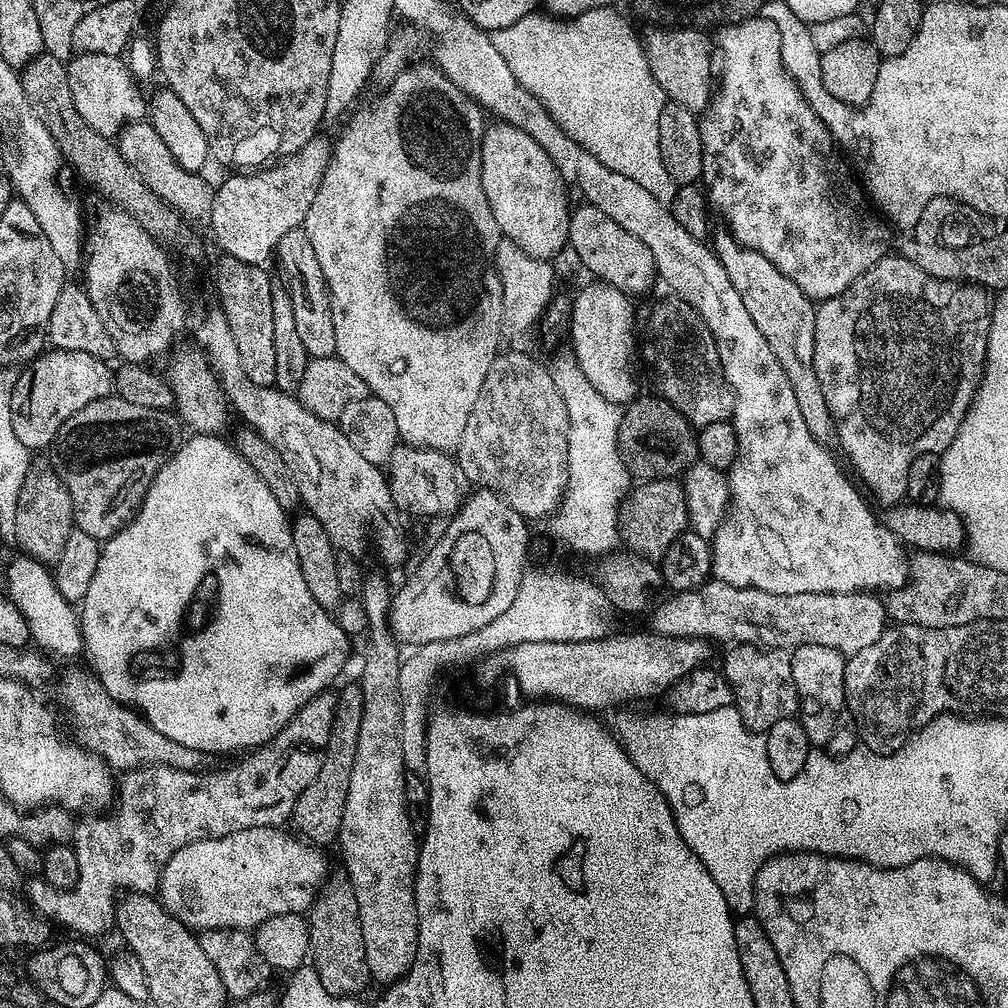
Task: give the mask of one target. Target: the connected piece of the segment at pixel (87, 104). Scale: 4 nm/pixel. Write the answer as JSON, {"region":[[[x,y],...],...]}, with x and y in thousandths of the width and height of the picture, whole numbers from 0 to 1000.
{"region":[[[79,54],[66,61],[66,64],[73,105],[77,105],[77,113],[81,113],[81,117],[85,117],[97,133],[115,137],[126,123],[138,123],[144,118],[149,107],[148,100],[143,100],[140,84],[119,56]]]}

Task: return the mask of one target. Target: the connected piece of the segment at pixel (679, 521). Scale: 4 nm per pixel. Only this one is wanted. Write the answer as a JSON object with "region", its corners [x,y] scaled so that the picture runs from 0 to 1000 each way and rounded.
{"region":[[[647,474],[634,484],[628,483],[625,495],[617,504],[617,536],[624,540],[626,547],[643,556],[655,557],[669,542],[678,528],[684,527],[683,499],[679,481],[671,474]]]}

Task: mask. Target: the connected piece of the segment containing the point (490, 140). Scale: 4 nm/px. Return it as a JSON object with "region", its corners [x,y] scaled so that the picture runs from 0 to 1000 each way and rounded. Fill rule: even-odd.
{"region":[[[492,121],[480,132],[478,141],[478,187],[482,188],[482,196],[486,200],[486,208],[490,208],[490,216],[494,220],[497,231],[503,237],[509,238],[522,252],[526,252],[535,258],[547,259],[548,254],[555,252],[563,242],[563,216],[565,213],[565,201],[563,202],[563,190],[556,171],[552,168],[552,162],[516,127],[509,123]]]}

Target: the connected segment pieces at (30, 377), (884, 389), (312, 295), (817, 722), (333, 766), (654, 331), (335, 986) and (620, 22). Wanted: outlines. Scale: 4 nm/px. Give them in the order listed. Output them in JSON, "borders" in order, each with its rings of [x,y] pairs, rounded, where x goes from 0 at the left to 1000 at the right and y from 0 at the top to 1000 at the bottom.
{"borders":[[[[52,345],[36,354],[31,362],[23,366],[21,373],[17,372],[12,386],[12,414],[14,415],[14,431],[18,431],[18,438],[30,446],[47,445],[56,436],[58,427],[65,415],[77,411],[81,403],[101,396],[102,393],[112,392],[113,369],[104,358],[93,355],[77,347],[62,347]]],[[[882,252],[876,254],[871,261],[869,261],[865,267],[860,270],[858,274],[853,274],[848,278],[843,285],[840,286],[835,292],[830,294],[824,294],[822,298],[816,299],[810,306],[810,326],[808,327],[808,367],[812,371],[812,379],[815,379],[815,391],[819,391],[819,403],[823,407],[825,417],[829,420],[829,428],[827,430],[828,436],[833,436],[833,444],[841,451],[841,456],[845,459],[844,467],[850,468],[853,471],[852,479],[865,487],[864,495],[871,499],[877,500],[876,502],[888,502],[900,493],[901,487],[899,486],[899,470],[903,470],[903,458],[907,458],[907,454],[911,454],[911,450],[919,450],[920,448],[927,448],[930,450],[936,450],[942,442],[942,438],[946,438],[946,435],[950,431],[950,427],[954,423],[954,419],[958,415],[960,405],[968,396],[968,388],[972,385],[972,375],[976,371],[976,352],[978,351],[978,343],[980,342],[980,328],[982,327],[982,319],[984,318],[984,304],[985,299],[980,298],[981,291],[977,287],[973,286],[970,282],[961,282],[954,278],[936,278],[935,276],[927,276],[919,270],[919,268],[911,268],[911,264],[907,264],[898,254],[892,252]]],[[[301,225],[288,228],[288,232],[284,232],[280,240],[276,240],[272,254],[275,259],[278,257],[278,266],[283,274],[281,277],[290,292],[292,323],[296,323],[300,343],[304,343],[306,352],[310,355],[333,353],[329,295],[325,293],[325,281],[319,272],[319,264],[315,264],[315,252],[312,252],[312,244],[308,244],[308,236]]],[[[794,639],[785,644],[788,681],[792,685],[794,700],[792,713],[800,724],[800,732],[808,740],[819,740],[827,728],[827,720],[838,705],[837,696],[837,661],[838,648],[823,641]]],[[[356,697],[336,699],[333,717],[329,720],[329,731],[325,733],[325,740],[321,743],[319,764],[315,764],[315,772],[300,784],[290,806],[289,816],[294,816],[293,824],[301,832],[313,835],[317,839],[325,839],[337,827],[339,808],[343,804],[343,788],[347,784],[347,768],[351,764],[351,750],[355,740],[357,711],[359,702]]],[[[663,292],[660,298],[655,298],[647,306],[643,313],[643,338],[637,341],[637,357],[643,360],[647,368],[647,377],[656,390],[658,396],[666,399],[668,403],[684,417],[688,425],[693,427],[704,423],[704,419],[716,419],[726,416],[728,407],[728,391],[726,385],[720,379],[718,364],[712,351],[712,343],[696,315],[677,296]]],[[[344,871],[326,872],[317,882],[313,897],[308,902],[308,920],[310,923],[310,938],[308,952],[315,967],[319,970],[319,978],[332,988],[356,989],[365,976],[370,975],[367,958],[363,958],[363,935],[359,935],[359,911],[355,907],[355,891],[351,891],[349,877]]],[[[604,6],[581,10],[577,14],[566,18],[549,18],[544,14],[539,14],[540,16],[536,16],[537,14],[525,14],[519,16],[514,22],[510,22],[510,26],[487,33],[487,38],[494,50],[494,54],[498,54],[498,58],[502,58],[502,62],[506,65],[506,69],[513,81],[523,91],[536,98],[536,102],[551,117],[556,128],[563,135],[568,135],[578,147],[585,149],[585,153],[589,153],[589,157],[593,157],[593,161],[605,165],[605,169],[609,169],[613,173],[621,173],[621,177],[629,177],[629,181],[633,181],[633,185],[645,188],[645,192],[649,192],[649,196],[653,196],[653,200],[666,203],[673,184],[665,177],[665,173],[661,169],[661,161],[657,159],[657,149],[653,147],[653,113],[657,113],[657,105],[661,101],[661,96],[659,90],[653,85],[649,73],[643,68],[643,60],[639,56],[639,48],[636,41],[632,37],[631,40],[627,37],[626,26],[610,12],[609,8]]]]}

